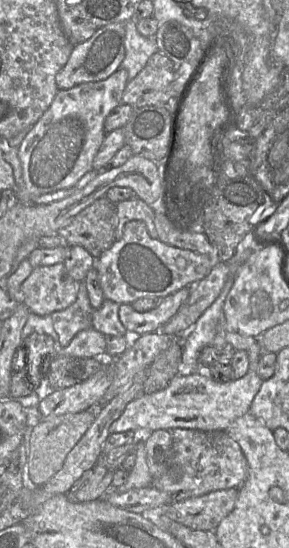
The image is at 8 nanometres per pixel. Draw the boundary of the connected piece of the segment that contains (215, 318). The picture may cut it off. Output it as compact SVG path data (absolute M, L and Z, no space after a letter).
M230 274L220 295L181 337L183 353L178 375L189 376L201 370L198 363L200 352L204 347L212 345L217 334L217 325L223 319L224 302L234 282L235 274Z

